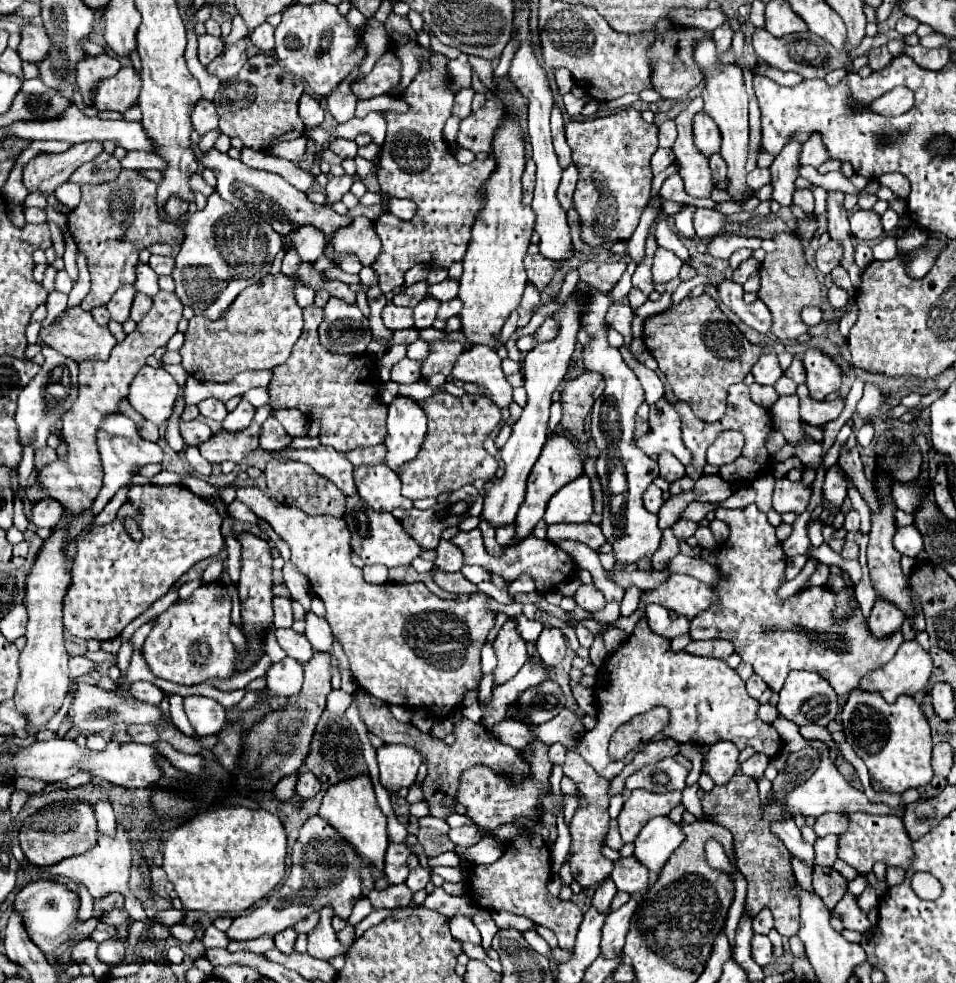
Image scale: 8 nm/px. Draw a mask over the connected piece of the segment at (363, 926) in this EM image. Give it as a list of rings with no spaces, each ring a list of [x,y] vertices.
[[[393,908],[393,910],[373,910],[371,914],[355,925],[355,939],[361,937],[363,932],[371,928],[371,926],[375,926],[379,924],[379,922],[383,922],[391,912],[395,912],[395,908]]]

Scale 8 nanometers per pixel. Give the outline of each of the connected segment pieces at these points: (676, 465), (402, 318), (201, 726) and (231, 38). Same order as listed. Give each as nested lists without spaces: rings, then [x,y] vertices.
[[[663,452],[659,454],[659,472],[661,472],[661,478],[665,478],[667,482],[677,482],[679,478],[685,476],[685,466],[669,452]]]
[[[389,302],[383,308],[381,316],[389,330],[403,330],[403,328],[413,326],[413,308],[401,308],[401,306],[395,306]]]
[[[187,696],[185,714],[199,736],[217,734],[227,722],[225,708],[219,702],[205,696]]]
[[[235,14],[233,18],[233,28],[231,28],[231,34],[225,38],[225,44],[235,44],[239,38],[247,36],[249,34],[249,28],[245,24],[245,20],[241,18],[241,14]]]

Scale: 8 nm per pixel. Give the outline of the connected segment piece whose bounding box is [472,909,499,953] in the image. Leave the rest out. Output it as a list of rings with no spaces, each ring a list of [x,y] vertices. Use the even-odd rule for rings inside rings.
[[[479,909],[474,914],[472,922],[477,926],[481,934],[481,946],[486,953],[486,950],[491,947],[493,938],[499,931],[499,928],[492,919],[491,912],[484,909]]]

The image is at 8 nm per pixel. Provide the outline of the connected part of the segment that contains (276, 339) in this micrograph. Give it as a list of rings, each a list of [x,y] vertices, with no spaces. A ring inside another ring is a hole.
[[[301,262],[295,276],[287,276],[283,272],[267,274],[259,282],[247,286],[225,310],[225,316],[209,320],[197,314],[189,320],[185,344],[179,350],[185,372],[197,380],[225,384],[243,370],[269,370],[277,364],[283,364],[289,358],[293,344],[301,336],[301,328],[297,328],[297,320],[301,320],[301,308],[295,300],[295,282],[303,282],[317,292],[327,290],[331,296],[343,298],[345,302],[355,302],[355,292],[347,284],[329,280],[323,272],[315,270],[313,264]]]

